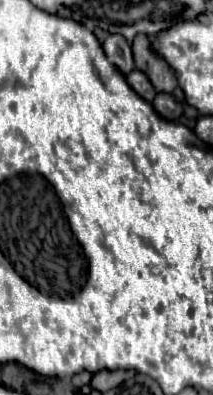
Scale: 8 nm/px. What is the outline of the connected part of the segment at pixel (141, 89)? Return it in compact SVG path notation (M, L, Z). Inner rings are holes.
M131 71L131 75L127 75L125 77L127 79L127 83L129 83L129 87L141 97L141 99L145 99L147 103L151 103L153 99L155 99L155 89L151 87L151 83L147 83L147 79L143 79L143 75L139 75L139 71Z

